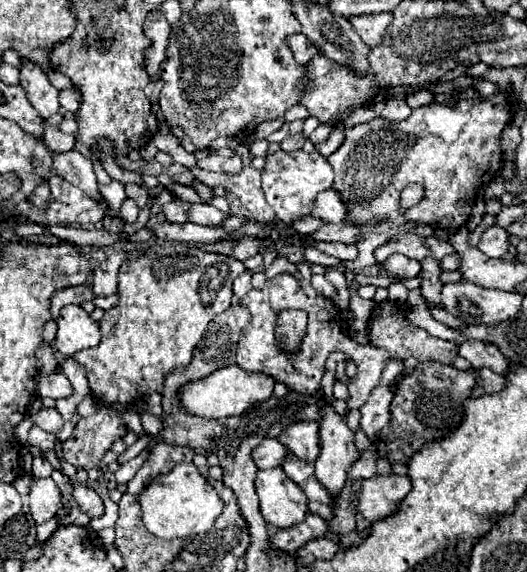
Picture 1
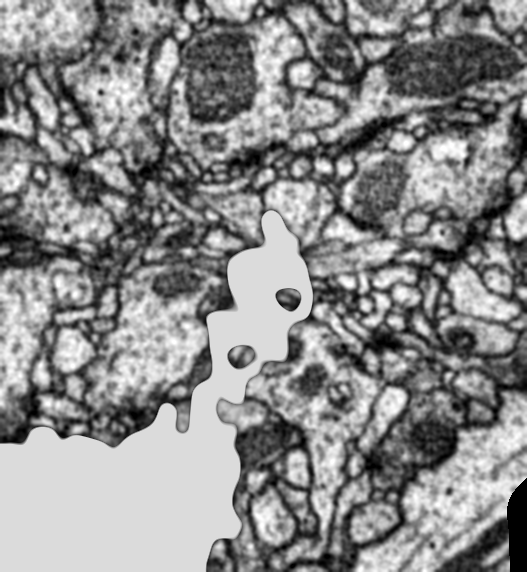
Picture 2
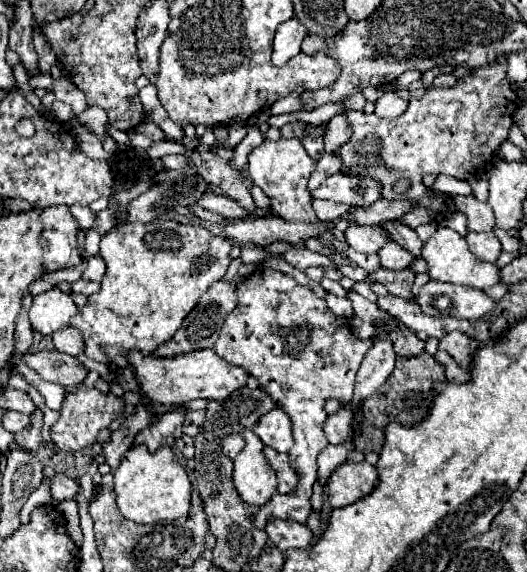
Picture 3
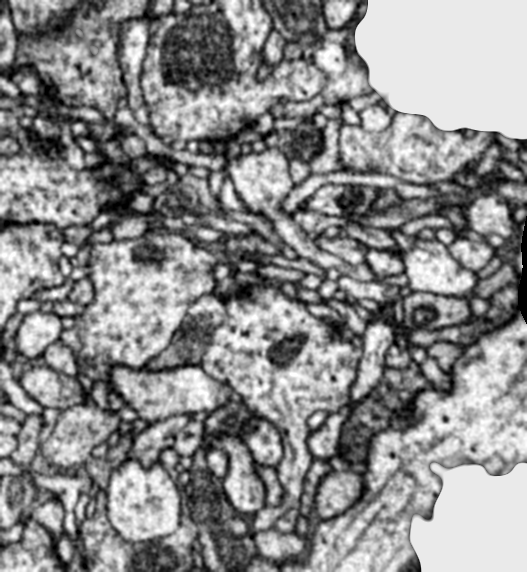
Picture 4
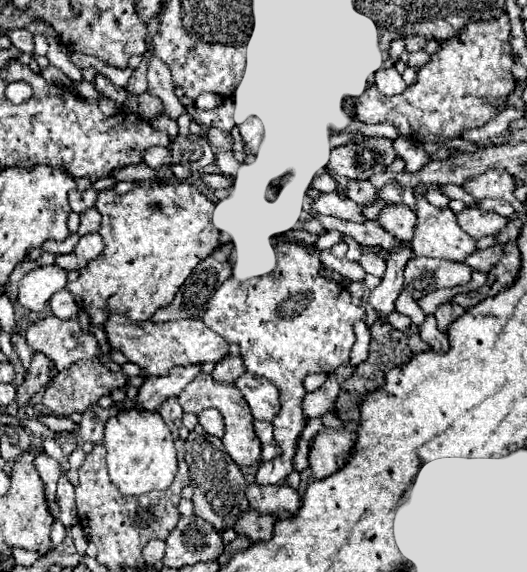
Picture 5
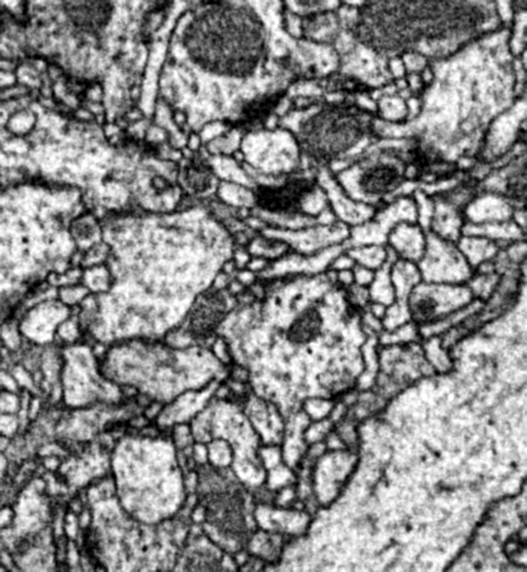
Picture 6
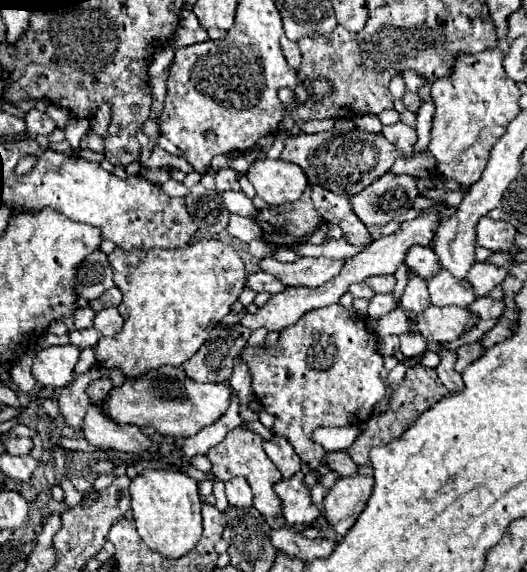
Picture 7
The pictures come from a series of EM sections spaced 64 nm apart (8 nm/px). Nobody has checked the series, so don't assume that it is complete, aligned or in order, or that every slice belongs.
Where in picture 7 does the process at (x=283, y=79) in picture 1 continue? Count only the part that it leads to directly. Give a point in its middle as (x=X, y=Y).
(x=231, y=87)

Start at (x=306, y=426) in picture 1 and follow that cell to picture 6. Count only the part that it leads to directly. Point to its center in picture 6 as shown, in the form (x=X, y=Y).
(x=269, y=424)

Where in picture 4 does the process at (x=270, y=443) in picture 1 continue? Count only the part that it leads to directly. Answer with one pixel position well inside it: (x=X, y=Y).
(x=217, y=462)

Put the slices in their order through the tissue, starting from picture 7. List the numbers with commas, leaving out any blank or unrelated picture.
7, 6, 5, 4, 3, 2, 1

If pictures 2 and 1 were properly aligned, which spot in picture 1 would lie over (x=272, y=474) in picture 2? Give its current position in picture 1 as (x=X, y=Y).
(x=277, y=448)

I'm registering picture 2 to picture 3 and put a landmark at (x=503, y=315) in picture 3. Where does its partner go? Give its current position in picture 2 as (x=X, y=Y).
(x=518, y=349)

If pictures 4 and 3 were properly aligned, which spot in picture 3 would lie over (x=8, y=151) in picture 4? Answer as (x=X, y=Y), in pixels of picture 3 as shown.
(x=24, y=131)

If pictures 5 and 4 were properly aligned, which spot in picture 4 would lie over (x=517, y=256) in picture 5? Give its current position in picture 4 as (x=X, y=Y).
(x=510, y=288)

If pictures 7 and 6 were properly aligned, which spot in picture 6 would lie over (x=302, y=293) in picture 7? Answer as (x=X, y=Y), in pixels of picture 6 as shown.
(x=290, y=262)

